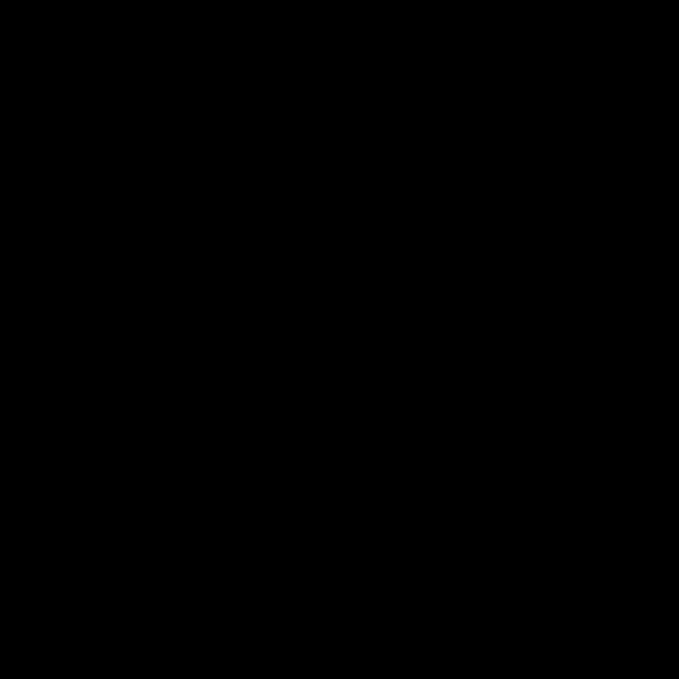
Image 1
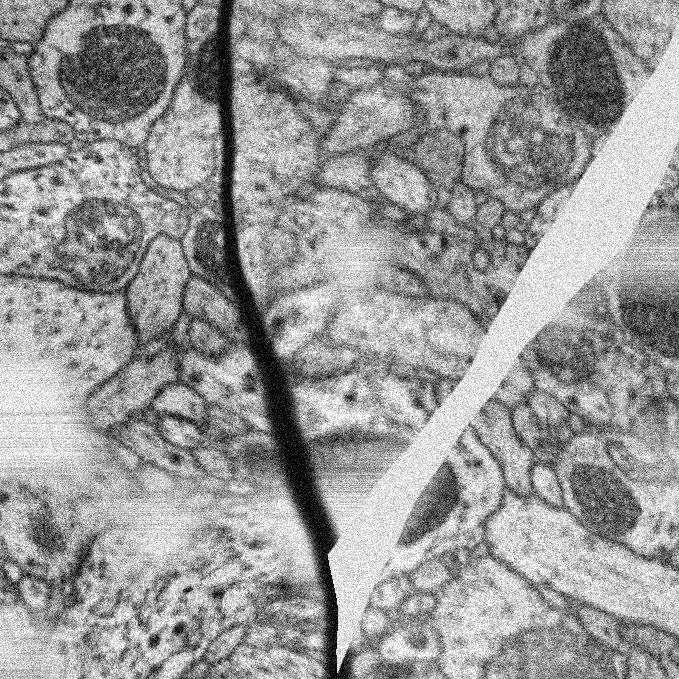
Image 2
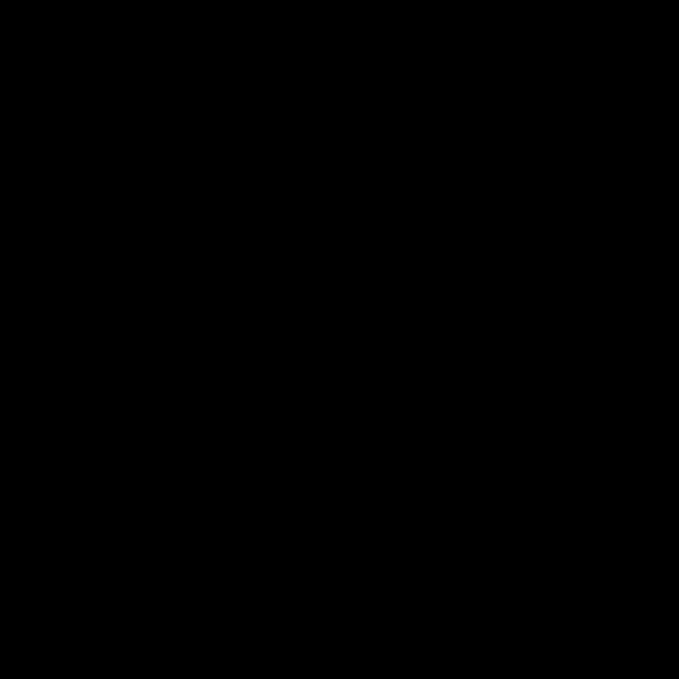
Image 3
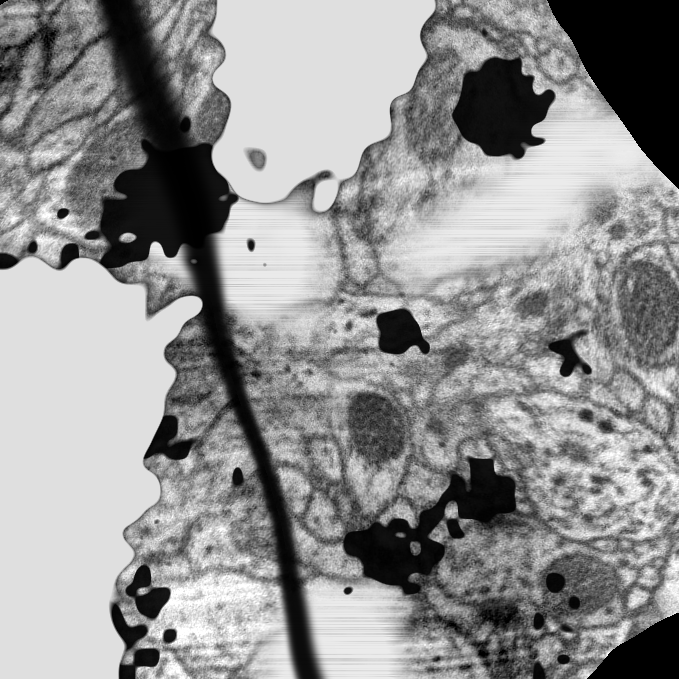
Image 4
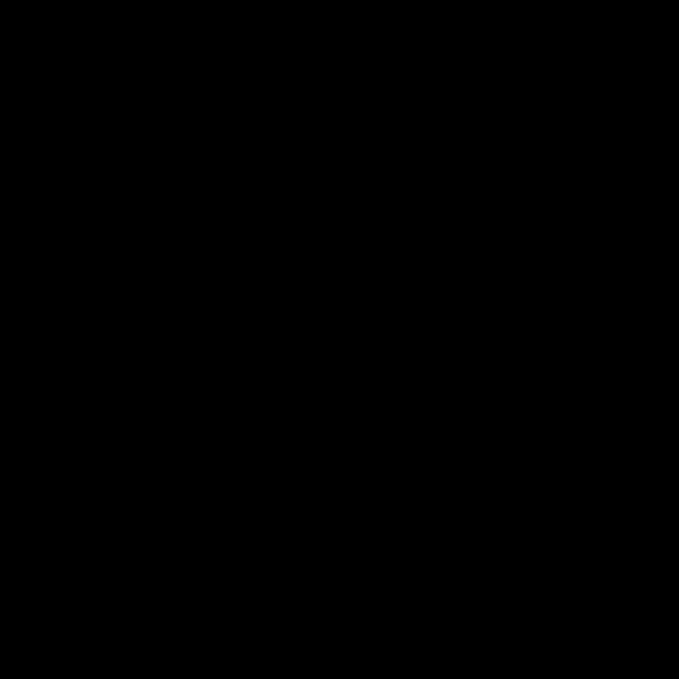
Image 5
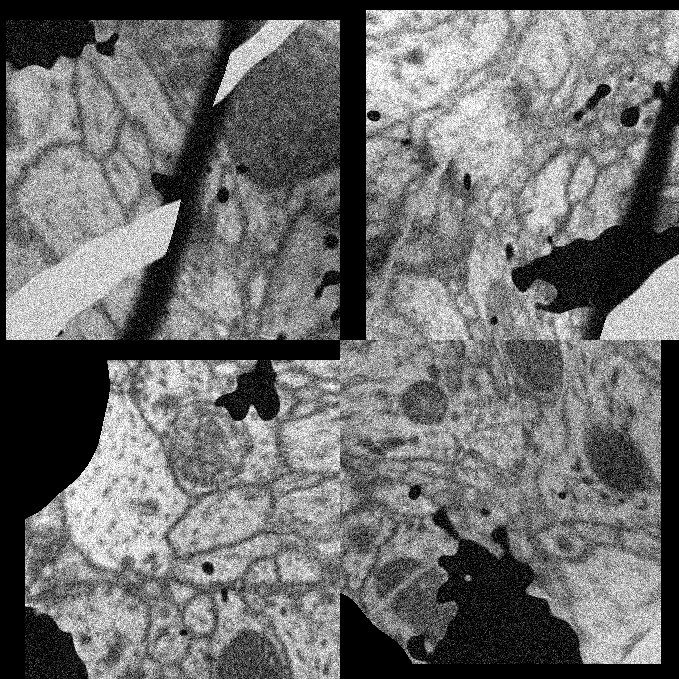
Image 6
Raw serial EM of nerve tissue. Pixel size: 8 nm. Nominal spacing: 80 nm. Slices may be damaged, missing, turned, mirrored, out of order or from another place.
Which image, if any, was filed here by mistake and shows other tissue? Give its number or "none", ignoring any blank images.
none

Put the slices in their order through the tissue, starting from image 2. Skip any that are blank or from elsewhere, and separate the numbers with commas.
2, 6, 4

